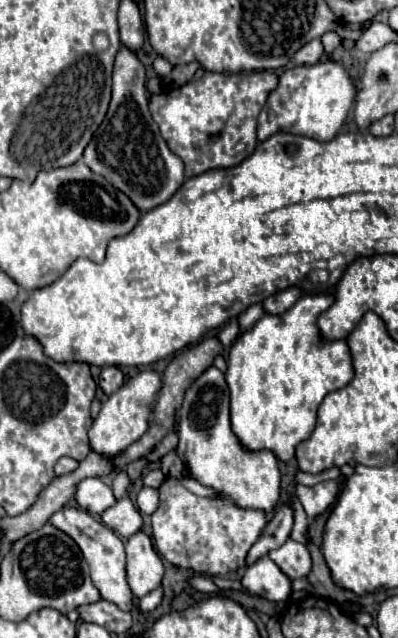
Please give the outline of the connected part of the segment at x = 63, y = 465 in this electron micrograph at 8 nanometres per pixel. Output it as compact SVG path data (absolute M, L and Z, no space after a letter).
M63 456L63 458L59 458L57 464L55 464L55 474L57 474L57 476L69 474L69 472L73 472L75 468L77 468L77 460L73 460L73 458L69 458L69 456Z

